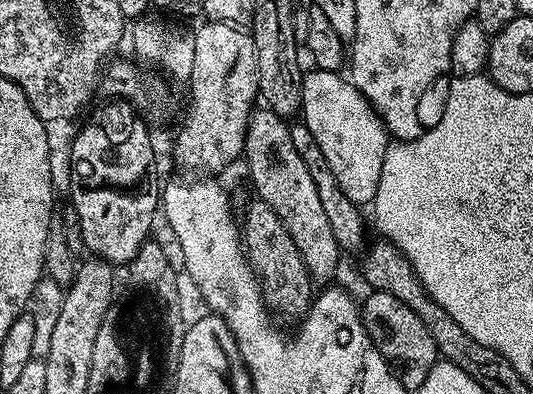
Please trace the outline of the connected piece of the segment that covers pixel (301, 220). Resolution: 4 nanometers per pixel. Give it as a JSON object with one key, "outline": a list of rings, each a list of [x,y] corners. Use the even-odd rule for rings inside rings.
{"outline":[[[267,106],[257,107],[248,120],[242,160],[243,163],[248,163],[248,176],[256,187],[255,195],[262,202],[266,202],[266,206],[270,206],[270,210],[274,210],[278,218],[282,218],[290,238],[294,238],[294,246],[298,246],[298,254],[302,254],[302,262],[306,262],[308,267],[308,275],[316,282],[330,279],[340,264],[342,250],[334,238],[334,230],[330,230],[330,222],[326,219],[322,201],[318,199],[318,189],[310,179],[310,170],[306,170],[306,162],[302,154],[294,150],[294,138],[289,121],[285,117],[274,114]]]}

